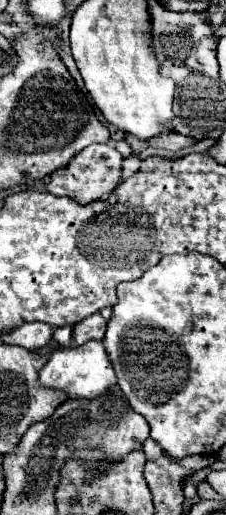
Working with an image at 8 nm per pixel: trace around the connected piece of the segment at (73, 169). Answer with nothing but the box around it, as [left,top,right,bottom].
[46,144,122,204]

